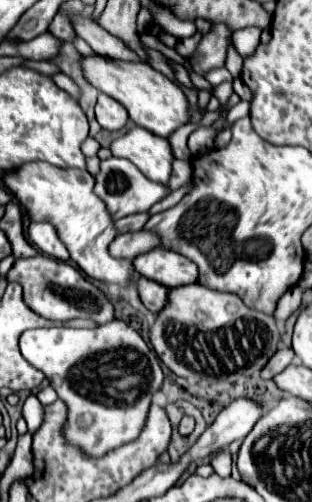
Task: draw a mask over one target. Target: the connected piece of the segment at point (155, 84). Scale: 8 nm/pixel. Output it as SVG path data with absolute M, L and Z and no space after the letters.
M84 57L82 61L86 79L102 93L110 95L118 103L122 103L130 115L130 119L158 137L170 137L176 129L190 121L190 105L188 97L180 89L178 83L170 81L162 73L154 71L148 63L124 63L104 57Z

